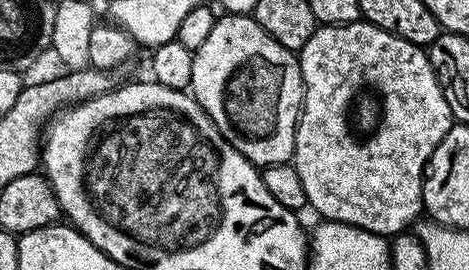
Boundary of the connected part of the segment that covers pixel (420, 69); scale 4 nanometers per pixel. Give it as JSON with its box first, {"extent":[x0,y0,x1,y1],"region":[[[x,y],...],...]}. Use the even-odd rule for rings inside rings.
{"extent":[292,21,452,237],"region":[[[359,21],[349,23],[343,27],[319,26],[314,36],[304,45],[300,52],[302,64],[302,114],[298,121],[298,132],[294,142],[294,158],[292,160],[296,173],[300,173],[300,181],[304,185],[306,202],[311,208],[322,214],[323,220],[331,219],[348,225],[356,225],[365,231],[371,231],[377,235],[387,237],[397,236],[405,232],[406,227],[419,214],[423,214],[422,205],[422,181],[427,170],[430,158],[434,150],[440,145],[440,141],[448,134],[452,126],[450,106],[444,97],[444,93],[438,84],[436,73],[430,64],[430,56],[425,50],[384,29],[374,27],[371,23]]]}

